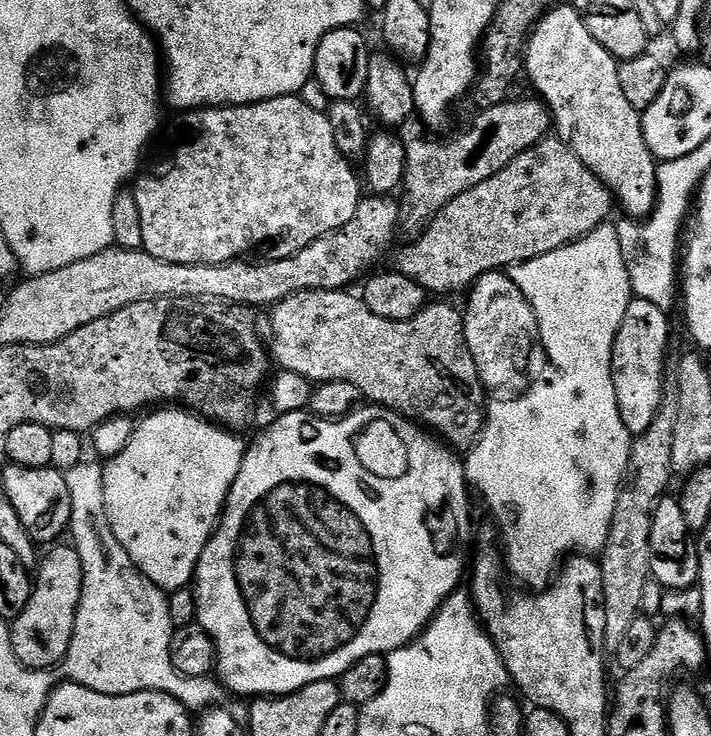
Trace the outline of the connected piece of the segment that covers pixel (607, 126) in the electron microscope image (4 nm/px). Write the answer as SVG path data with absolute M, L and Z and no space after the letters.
M572 6L549 8L536 21L528 38L528 47L524 49L526 80L528 76L529 82L536 87L535 95L551 112L555 135L572 148L584 165L610 189L615 203L624 207L625 217L643 218L656 208L658 161L646 146L641 113L636 112L622 94L622 86L618 82L619 69L618 61L604 49L602 42L596 41L590 30L586 30L586 22L582 22Z

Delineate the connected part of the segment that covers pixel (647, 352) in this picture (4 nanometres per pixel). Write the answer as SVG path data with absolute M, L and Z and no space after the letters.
M633 298L626 306L622 326L618 330L616 341L612 347L612 381L616 391L618 414L622 414L622 422L633 437L638 437L646 430L650 430L650 422L654 422L661 404L666 399L666 393L664 393L664 355L668 352L668 315L669 313L665 309L654 306L654 302Z

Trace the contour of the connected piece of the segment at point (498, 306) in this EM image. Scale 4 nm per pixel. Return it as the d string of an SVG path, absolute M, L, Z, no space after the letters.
M505 271L487 272L476 280L468 295L468 302L462 312L464 333L479 380L490 392L500 388L519 391L524 376L518 366L528 356L526 343L534 340L539 333L539 319L511 275Z

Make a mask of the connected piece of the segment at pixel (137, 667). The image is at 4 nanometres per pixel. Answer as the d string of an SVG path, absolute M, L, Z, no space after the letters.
M84 459L81 464L74 466L70 471L64 473L66 478L66 487L70 490L71 514L69 526L69 535L72 536L71 543L75 548L82 562L82 570L84 577L82 578L81 600L78 602L76 621L74 622L73 637L70 638L70 646L65 654L62 663L64 669L63 679L65 681L77 684L78 686L86 686L90 690L94 690L98 694L106 694L107 696L121 696L122 694L134 694L135 692L165 692L174 698L178 698L193 713L200 714L205 710L210 710L215 706L225 703L226 689L219 679L209 678L208 676L183 676L174 666L174 662L170 658L170 646L172 645L172 634L174 627L172 625L170 606L168 605L169 597L164 589L160 588L154 582L150 582L150 578L146 578L136 567L130 558L130 554L126 554L126 550L122 550L122 546L114 538L114 534L110 530L110 522L106 514L106 506L104 505L104 464L91 464L91 459Z

